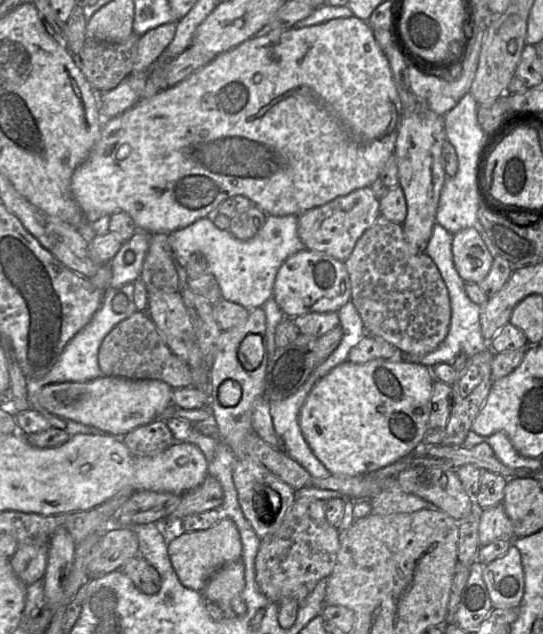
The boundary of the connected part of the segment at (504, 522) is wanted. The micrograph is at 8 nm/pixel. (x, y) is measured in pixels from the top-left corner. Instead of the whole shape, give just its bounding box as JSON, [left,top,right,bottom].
[478,503,514,546]

